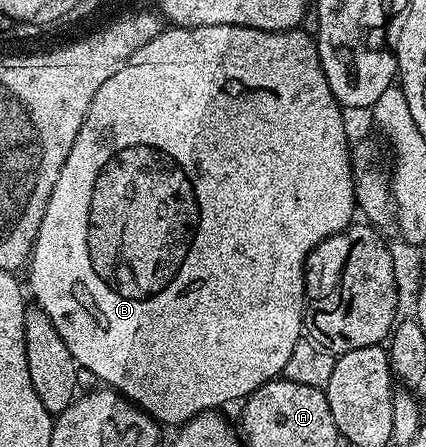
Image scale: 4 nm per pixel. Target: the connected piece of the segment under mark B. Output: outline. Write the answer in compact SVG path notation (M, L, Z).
M227 24L227 25L226 25L226 26L198 26L198 27L197 27L197 28L178 28L178 27L175 27L175 26L168 26L168 27L165 27L165 29L164 29L164 31L163 31L163 32L159 32L159 34L157 34L157 36L156 36L156 37L154 37L154 39L152 39L152 40L151 40L151 41L150 41L150 42L146 42L146 46L142 46L142 50L138 50L138 51L137 51L137 52L135 52L135 53L134 53L134 55L133 55L133 56L132 56L132 57L131 57L131 58L129 58L129 59L128 59L128 62L127 62L127 63L126 63L126 64L124 64L124 65L123 65L123 66L121 66L121 68L120 68L120 69L119 69L119 70L118 70L118 74L114 74L114 75L112 75L112 77L110 77L110 78L109 78L109 79L108 79L108 80L107 80L107 81L106 81L106 82L102 82L102 90L98 90L98 94L94 94L94 102L90 102L90 110L89 110L89 111L88 111L88 113L87 113L87 114L86 114L86 118L85 118L85 119L84 119L84 121L83 121L83 122L82 122L82 130L78 130L78 138L74 138L74 146L73 146L73 147L72 147L72 149L71 149L71 150L70 150L70 154L69 154L69 155L68 155L68 157L67 157L67 158L66 158L66 166L62 166L62 174L58 174L58 182L54 182L54 194L50 194L50 202L46 202L46 214L42 214L42 226L38 226L38 234L37 234L37 235L36 235L36 241L35 241L35 242L34 242L34 246L33 246L33 247L32 247L32 254L31 254L31 256L29 256L29 257L28 257L28 262L27 262L27 265L26 265L26 273L27 273L27 272L28 272L28 284L27 284L27 280L26 280L26 288L27 288L27 291L28 291L28 292L29 292L29 293L30 293L30 296L31 296L31 299L32 299L32 296L33 296L33 298L34 298L34 299L36 299L36 300L33 300L33 301L34 301L34 304L35 304L35 307L38 307L38 308L41 308L41 310L42 310L42 311L43 311L43 312L45 312L45 313L46 313L46 314L47 314L47 316L48 316L48 317L49 317L49 318L50 318L50 322L54 322L54 328L55 328L55 329L56 329L56 330L58 330L58 334L62 334L62 342L66 342L66 350L70 350L70 354L71 354L71 355L72 355L72 357L73 357L73 358L75 358L75 360L76 360L76 362L77 362L77 365L79 365L79 367L80 367L80 368L81 368L81 369L83 369L83 371L84 371L84 368L85 368L85 370L86 370L86 371L88 371L88 372L89 372L89 374L90 374L90 375L92 375L92 376L97 376L97 378L98 378L98 379L100 379L100 380L97 380L97 381L99 381L99 383L100 383L100 384L101 384L101 385L104 385L104 386L107 386L107 387L109 387L109 388L111 388L111 389L112 389L112 391L114 391L114 392L118 392L118 393L120 393L120 395L122 395L122 396L124 396L124 397L126 397L126 399L128 399L128 400L129 400L129 402L131 402L131 403L133 403L133 404L135 404L135 405L137 405L137 406L139 406L139 408L141 408L141 410L142 410L142 411L144 411L144 412L146 412L146 413L148 413L148 415L149 415L149 416L151 416L151 417L152 417L152 419L153 419L153 420L155 420L155 421L157 421L157 422L159 422L159 423L160 423L160 424L161 424L161 425L164 425L164 426L167 426L167 424L173 424L173 426L179 426L179 425L181 425L181 424L185 424L185 423L186 423L186 421L187 421L187 420L193 420L193 418L194 418L194 417L196 417L196 416L197 416L197 415L198 415L198 414L202 414L202 413L203 413L203 412L210 412L210 411L213 411L213 410L220 410L220 409L223 409L223 407L222 407L222 406L223 406L223 404L232 404L232 403L234 403L234 402L235 402L235 400L237 400L237 402L240 402L240 401L243 401L243 400L244 400L244 399L245 399L245 398L247 398L247 397L249 397L249 396L251 396L251 395L252 395L252 393L254 393L254 392L257 392L257 390L259 390L259 389L260 389L260 388L261 388L261 387L262 387L262 386L263 386L263 384L269 384L269 383L270 383L270 382L271 382L271 381L272 381L272 380L275 380L275 379L277 379L277 377L279 377L279 376L280 376L280 375L281 375L281 373L283 373L283 370L284 370L284 367L285 367L285 366L286 366L286 362L288 362L288 361L289 361L289 359L290 359L290 354L292 354L292 353L293 353L293 351L294 351L294 348L295 348L295 346L296 346L296 345L298 345L298 342L299 342L299 340L300 340L300 337L301 337L301 335L302 335L302 333L303 333L303 332L304 332L304 331L305 331L305 328L306 328L306 265L307 265L307 262L308 262L308 255L309 255L309 254L310 254L310 253L311 253L311 252L312 252L312 251L313 251L313 250L315 250L315 248L316 248L316 247L318 247L318 245L319 245L319 244L321 244L321 243L322 243L322 242L323 242L323 240L325 240L325 239L326 239L326 238L330 238L330 237L331 237L331 236L333 236L333 235L334 235L334 234L338 234L338 233L339 233L339 232L342 232L342 231L345 231L345 229L347 229L347 228L348 228L348 227L349 227L349 225L351 225L351 224L352 224L352 223L353 223L353 220L354 220L354 217L352 217L352 215L354 215L354 214L355 214L355 215L357 215L357 212L358 212L358 209L357 209L357 207L356 207L356 191L355 191L355 190L354 190L354 182L353 182L353 181L352 181L352 152L351 152L351 151L350 151L350 144L349 144L349 148L348 148L348 132L347 132L347 130L346 130L346 129L344 129L344 116L343 116L343 115L344 115L344 116L345 116L345 113L344 113L344 112L343 112L343 111L342 111L342 109L341 109L341 106L340 106L340 103L339 103L339 101L337 101L337 100L336 100L336 98L335 98L335 96L334 96L334 94L333 94L333 93L332 93L332 90L331 90L331 88L330 88L330 82L328 82L328 81L327 81L327 80L326 80L326 74L325 74L325 73L324 73L324 70L323 70L323 68L322 68L322 66L321 66L321 65L320 65L320 52L319 52L319 50L317 50L317 49L316 49L316 41L315 41L315 39L313 39L313 37L312 37L312 36L311 36L311 35L309 35L309 36L307 36L307 34L306 34L306 33L304 33L304 30L293 30L293 31L290 31L290 32L267 32L267 31L266 31L266 30L254 30L254 29L253 29L253 28L243 28L243 27L242 27L242 26L234 26L234 25L233 25L233 24Z

